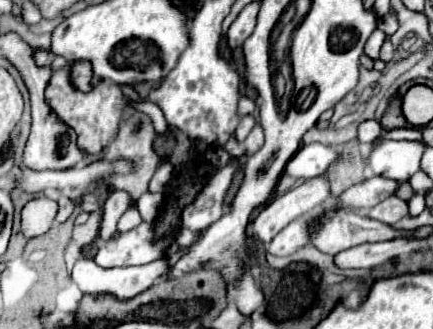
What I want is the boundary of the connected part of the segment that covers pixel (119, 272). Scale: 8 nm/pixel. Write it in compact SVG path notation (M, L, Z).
M179 249L172 257L168 259L158 259L146 265L138 265L138 267L126 267L126 269L102 269L94 259L78 259L72 271L72 281L88 295L102 295L102 293L110 293L114 297L118 297L118 301L128 301L132 297L136 297L138 293L144 293L146 289L150 289L154 285L154 281L158 277L162 277L172 265L174 261L178 261L189 249Z

